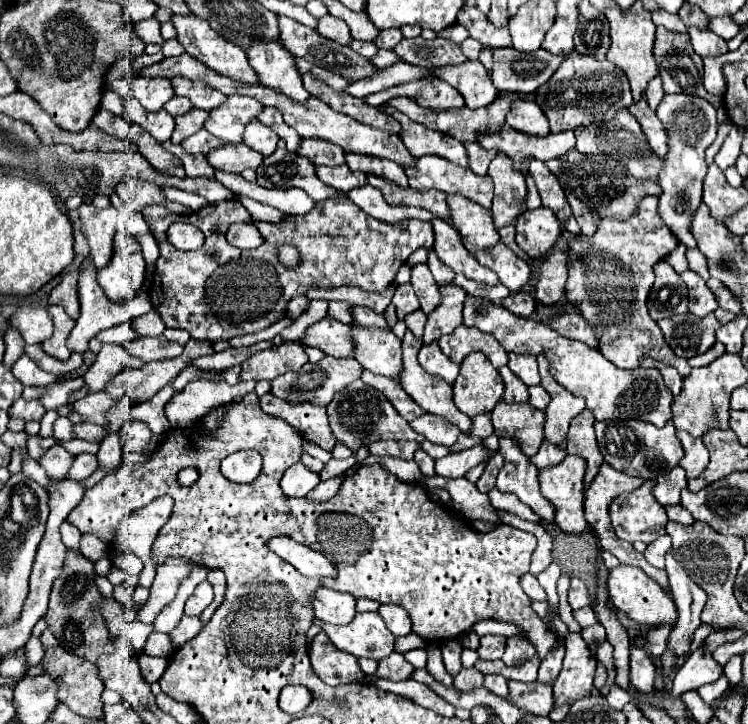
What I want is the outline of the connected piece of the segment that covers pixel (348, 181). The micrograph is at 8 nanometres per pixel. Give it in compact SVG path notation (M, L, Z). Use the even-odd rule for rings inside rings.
M341 164L341 166L317 166L317 176L321 182L325 182L327 186L335 188L335 190L343 190L349 192L353 188L359 188L367 182L363 172L353 172L349 170L349 166Z

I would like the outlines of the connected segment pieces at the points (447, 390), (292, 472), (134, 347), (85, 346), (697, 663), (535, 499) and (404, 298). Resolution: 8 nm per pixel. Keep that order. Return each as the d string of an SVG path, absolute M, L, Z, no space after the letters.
M409 330L405 332L403 336L403 370L397 378L397 382L401 384L401 388L419 404L423 406L425 412L429 414L437 414L437 416L445 416L449 418L449 422L453 422L461 432L469 432L471 428L471 418L465 416L455 404L453 404L453 392L451 392L451 384L447 384L443 378L439 376L433 376L433 374L427 374L419 362L417 362L417 354L419 354L419 348L423 346L423 340L421 338L413 338L413 334L409 334Z
M295 462L285 470L281 478L281 490L289 498L299 498L299 496L307 496L319 482L321 482L319 474L311 472L305 464Z
M143 336L143 338L133 338L131 342L125 344L127 350L141 358L143 362L153 362L153 360L167 360L175 358L183 352L183 346L177 342L167 340L165 336Z
M93 264L87 266L87 268L81 272L81 278L79 278L79 300L81 300L81 316L79 316L79 320L77 320L77 326L75 326L73 332L71 332L71 338L67 340L67 348L69 348L71 352L77 352L77 354L83 354L83 352L89 350L89 340L91 340L97 332L101 332L101 330L105 330L105 328L111 328L111 326L119 324L119 322L135 320L135 318L147 314L147 312L153 308L149 296L146 293L139 293L134 299L124 304L111 302L111 300L105 296L105 292L101 290L101 286L97 284L97 268L95 268Z
M701 644L695 652L689 654L689 658L677 670L673 680L673 696L679 696L689 690L697 690L707 682L715 682L721 678L721 674L723 674L723 666L717 664L713 660L713 654Z
M499 438L499 454L505 464L497 476L497 488L501 492L515 494L521 502L531 506L535 514L545 522L553 522L553 504L539 492L539 470L529 462L521 448L511 438Z
M411 284L397 286L397 292L395 292L395 296L393 296L393 306L395 306L395 310L397 310L397 318L399 318L399 320L403 320L407 314L419 310L419 300L417 300Z

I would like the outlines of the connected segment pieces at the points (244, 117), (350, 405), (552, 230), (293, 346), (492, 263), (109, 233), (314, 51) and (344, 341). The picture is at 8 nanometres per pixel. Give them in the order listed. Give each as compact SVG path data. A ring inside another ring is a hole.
M227 96L223 104L209 112L205 130L229 144L239 144L241 134L251 118L261 112L261 102L249 96Z
M357 386L357 390L351 390L345 398L345 392L339 392L337 398L327 406L327 414L329 414L329 422L331 422L331 430L335 434L337 440L345 442L345 446L349 446L353 452L357 452L357 436L361 436L365 442L373 442L377 438L381 440L425 440L421 438L421 434L417 434L407 420L403 420L399 416L399 412L391 406L391 402L377 390L369 388L369 386Z
M537 208L519 214L515 230L517 246L529 258L541 258L557 242L561 234L561 224L549 208Z
M283 342L279 346L271 346L247 358L241 366L243 380L275 380L277 376L299 370L307 362L307 354L303 352L301 342Z
M495 244L493 248L489 250L477 250L475 252L475 260L481 264L481 266L487 266L491 268L499 282L505 284L511 292L517 292L521 290L527 280L529 280L529 266L525 260L521 260L519 256L515 256L515 252L511 252L505 244Z
M93 204L79 206L81 232L91 246L91 258L97 268L105 268L113 256L113 238L117 234L117 210L113 206L99 210Z
M279 16L279 40L281 44L297 58L305 58L307 62L311 62L313 66L319 68L327 68L327 70L337 70L337 74L345 74L345 78L353 78L353 80L361 80L365 76L369 76L371 72L375 72L369 66L367 58L361 58L359 54L353 54L353 50L349 50L343 44L337 44L333 40L321 38L321 34L317 34L315 28L307 28L287 16Z
M329 316L305 330L303 344L319 348L321 352L335 358L347 358L353 354L353 342L349 342L349 324L341 324Z

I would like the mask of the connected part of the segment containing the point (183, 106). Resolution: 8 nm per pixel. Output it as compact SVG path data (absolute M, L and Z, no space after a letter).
M173 96L173 98L165 104L165 110L167 110L171 116L187 114L191 108L193 108L193 106L191 106L189 98L181 98L181 96Z

